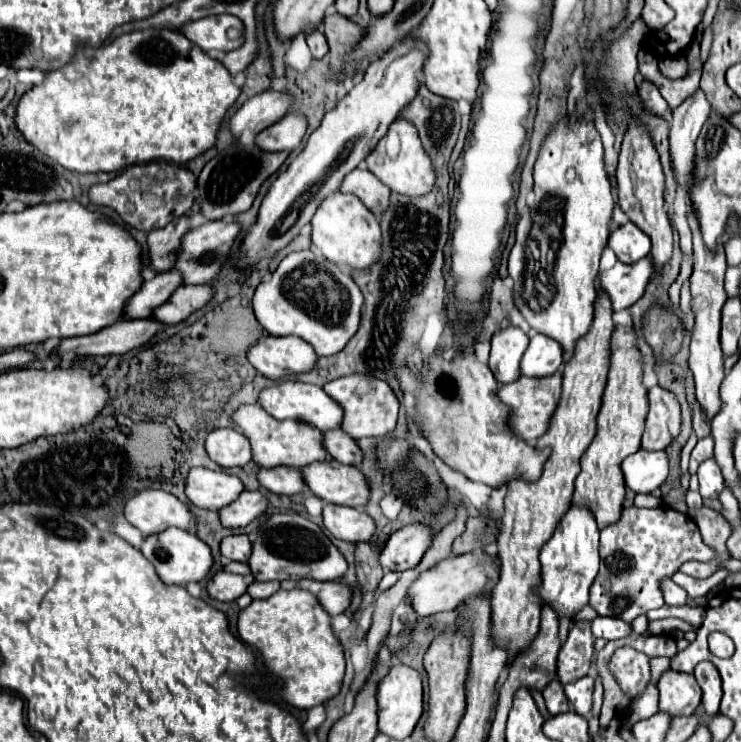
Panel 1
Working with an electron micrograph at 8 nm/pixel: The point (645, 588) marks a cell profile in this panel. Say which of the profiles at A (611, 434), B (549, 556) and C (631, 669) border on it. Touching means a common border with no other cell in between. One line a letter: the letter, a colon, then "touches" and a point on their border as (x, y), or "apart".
A: touches (615, 522)
B: touches (598, 568)
C: apart

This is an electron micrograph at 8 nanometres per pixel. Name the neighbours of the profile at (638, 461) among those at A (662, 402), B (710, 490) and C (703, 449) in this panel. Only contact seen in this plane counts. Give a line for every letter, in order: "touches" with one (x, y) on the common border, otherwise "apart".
A: touches (652, 450)
B: apart
C: apart

